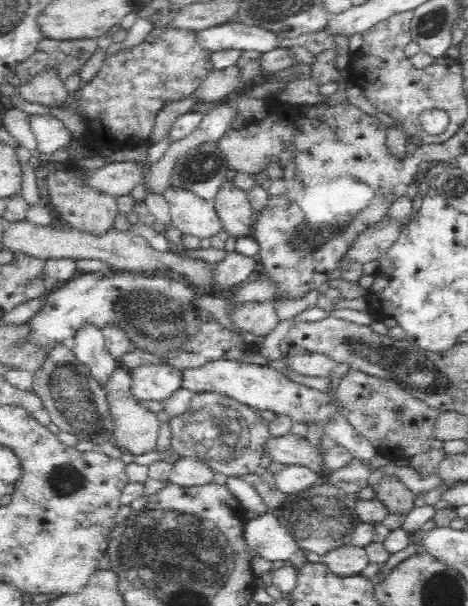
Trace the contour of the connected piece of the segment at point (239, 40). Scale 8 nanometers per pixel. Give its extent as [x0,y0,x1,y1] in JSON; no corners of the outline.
[195,23,283,54]

